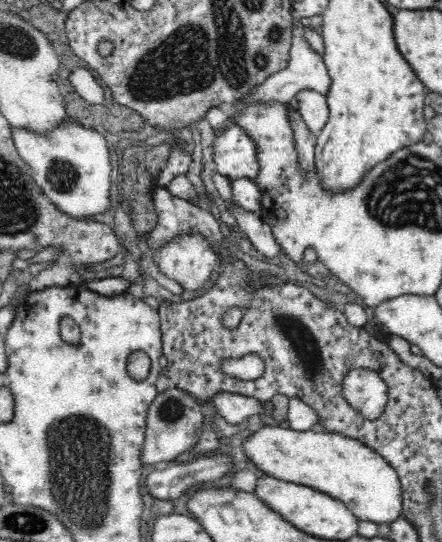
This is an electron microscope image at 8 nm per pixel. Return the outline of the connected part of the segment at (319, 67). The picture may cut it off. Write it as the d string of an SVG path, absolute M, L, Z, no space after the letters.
M294 19L292 23L293 40L291 42L288 67L266 78L263 84L260 84L248 99L235 104L235 110L239 110L241 106L245 106L247 102L253 102L253 100L278 100L283 104L288 104L289 100L303 89L315 90L315 92L319 92L323 96L326 96L329 92L332 80L324 60L315 51L309 49L309 43L303 39L303 29L301 29L300 20Z

